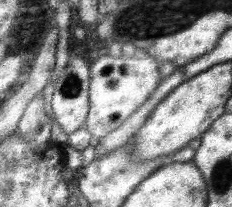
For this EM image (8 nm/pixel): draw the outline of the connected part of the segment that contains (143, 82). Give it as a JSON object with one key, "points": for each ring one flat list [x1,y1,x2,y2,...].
{"points":[[104,53,90,64,89,104,90,108,84,126,92,138,102,138,117,129,152,95,161,82,159,63,150,55,138,54,129,57,121,54,111,57]]}

